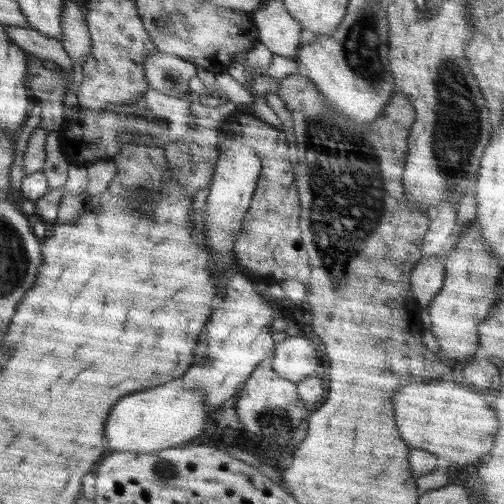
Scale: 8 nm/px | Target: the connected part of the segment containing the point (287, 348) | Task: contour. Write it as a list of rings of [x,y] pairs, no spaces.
[[[298,334],[295,337],[286,337],[285,340],[275,343],[275,353],[271,359],[272,368],[280,378],[291,380],[299,383],[304,378],[316,374],[318,368],[318,360],[316,360],[317,348],[303,334]]]

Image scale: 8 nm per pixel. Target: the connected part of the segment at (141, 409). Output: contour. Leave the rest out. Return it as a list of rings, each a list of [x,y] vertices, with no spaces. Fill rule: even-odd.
[[[181,379],[150,388],[138,394],[124,396],[112,410],[106,422],[108,452],[154,452],[180,447],[202,434],[207,422],[204,393],[185,389]]]

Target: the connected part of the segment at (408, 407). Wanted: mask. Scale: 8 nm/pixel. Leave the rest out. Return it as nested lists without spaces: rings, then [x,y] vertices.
[[[428,382],[422,386],[404,386],[396,392],[396,426],[400,436],[412,448],[428,450],[436,456],[450,458],[456,464],[474,464],[492,450],[492,434],[498,430],[494,410],[482,394],[472,392],[471,386],[460,386],[457,382]]]

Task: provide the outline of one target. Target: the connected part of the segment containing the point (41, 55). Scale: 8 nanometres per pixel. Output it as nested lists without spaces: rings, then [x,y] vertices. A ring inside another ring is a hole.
[[[5,25],[5,31],[12,39],[12,42],[17,44],[27,54],[31,54],[42,61],[52,60],[63,69],[66,67],[68,69],[73,68],[71,58],[59,40],[39,33],[30,27]]]

